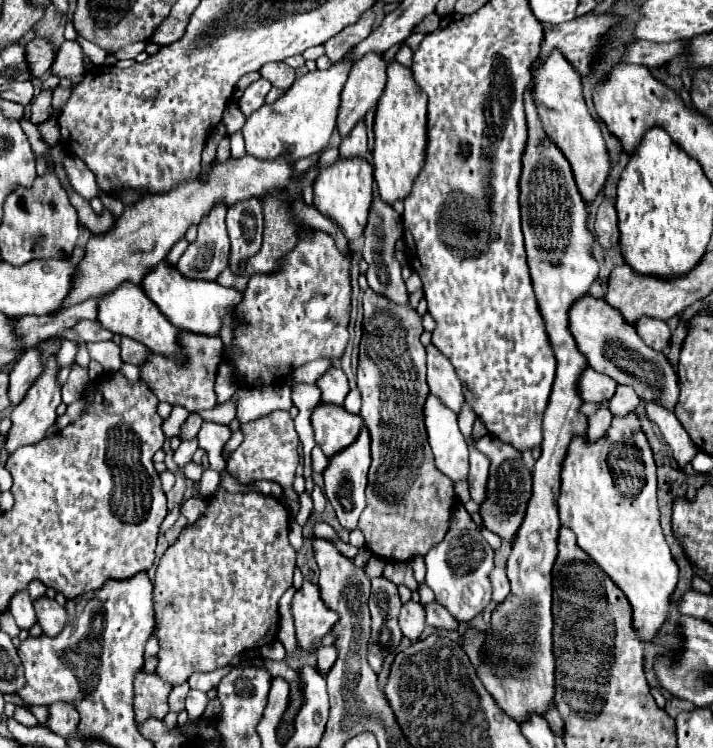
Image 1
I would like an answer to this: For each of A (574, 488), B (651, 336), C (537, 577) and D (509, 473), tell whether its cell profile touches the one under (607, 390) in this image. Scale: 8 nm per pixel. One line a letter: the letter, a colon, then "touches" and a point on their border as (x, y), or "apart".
A: apart
B: apart
C: touches (579, 385)
D: apart

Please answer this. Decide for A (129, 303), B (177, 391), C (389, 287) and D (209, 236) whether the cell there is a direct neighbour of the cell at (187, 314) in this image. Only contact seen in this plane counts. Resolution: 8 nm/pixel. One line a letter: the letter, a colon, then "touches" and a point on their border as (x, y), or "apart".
A: touches (158, 307)
B: touches (198, 332)
C: apart
D: touches (193, 277)

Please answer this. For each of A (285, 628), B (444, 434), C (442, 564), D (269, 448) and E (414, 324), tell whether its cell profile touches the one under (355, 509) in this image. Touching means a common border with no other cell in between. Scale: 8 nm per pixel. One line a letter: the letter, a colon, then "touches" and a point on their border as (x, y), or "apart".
A: apart
B: apart
C: apart
D: apart
E: touches (367, 473)

